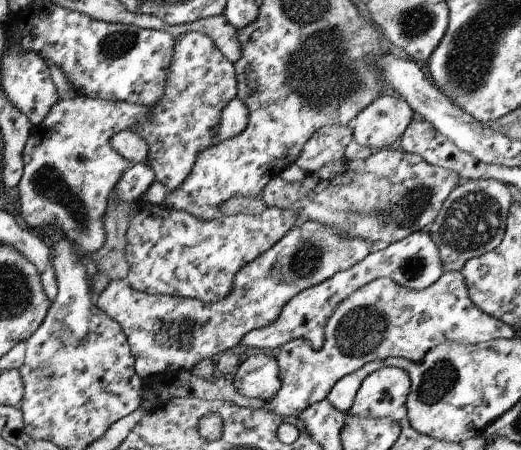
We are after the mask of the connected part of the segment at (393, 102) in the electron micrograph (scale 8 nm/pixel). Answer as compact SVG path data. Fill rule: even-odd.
M380 93L348 123L354 130L354 141L372 151L388 147L409 127L412 110L398 95Z

